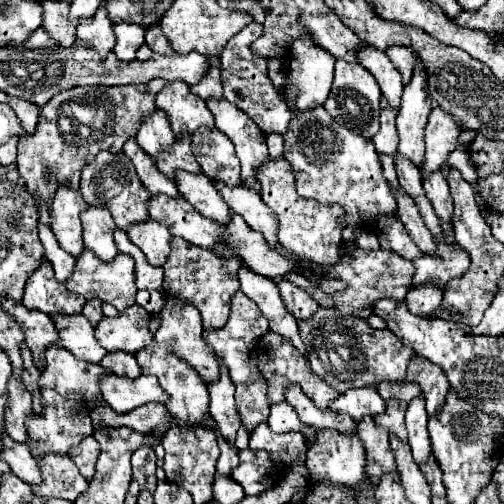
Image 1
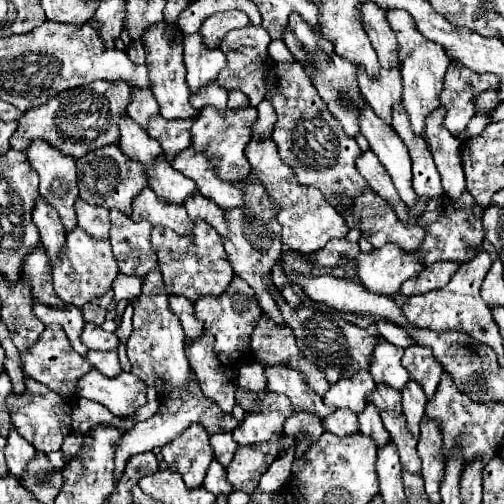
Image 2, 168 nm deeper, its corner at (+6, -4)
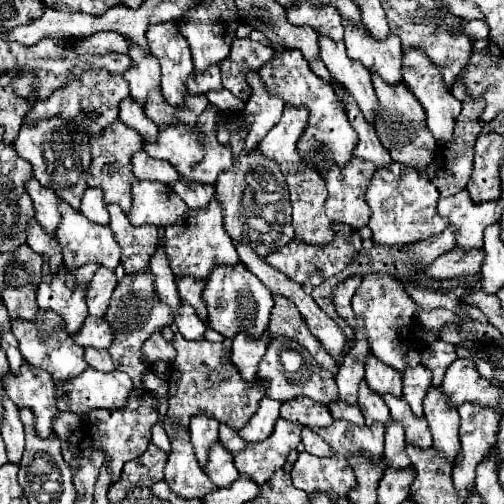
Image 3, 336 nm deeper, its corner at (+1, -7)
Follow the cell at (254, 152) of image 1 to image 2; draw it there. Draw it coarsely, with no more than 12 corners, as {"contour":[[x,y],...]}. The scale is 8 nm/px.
{"contour":[[217,82],[201,88],[189,100],[197,110],[213,104],[227,108],[227,92]]}

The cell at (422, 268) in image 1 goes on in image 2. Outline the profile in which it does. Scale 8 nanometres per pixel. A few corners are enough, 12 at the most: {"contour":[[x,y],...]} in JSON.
{"contour":[[469,192],[443,194],[419,218],[427,228],[425,264],[471,260],[481,248],[481,218]]}

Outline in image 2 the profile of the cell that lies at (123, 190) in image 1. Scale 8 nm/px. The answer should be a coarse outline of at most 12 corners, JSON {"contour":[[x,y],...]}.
{"contour":[[117,144],[77,160],[79,196],[131,216],[147,186]]}

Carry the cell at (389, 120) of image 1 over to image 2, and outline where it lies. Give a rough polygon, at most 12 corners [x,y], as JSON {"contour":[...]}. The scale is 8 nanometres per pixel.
{"contour":[[357,68],[361,94],[385,122],[401,102],[399,70],[381,68],[373,80]]}

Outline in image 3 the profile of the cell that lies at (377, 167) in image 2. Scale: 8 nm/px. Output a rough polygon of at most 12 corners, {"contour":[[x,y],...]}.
{"contour":[[350,95],[346,113],[360,139],[354,157],[388,167],[392,157],[382,147],[374,127],[362,119]]}

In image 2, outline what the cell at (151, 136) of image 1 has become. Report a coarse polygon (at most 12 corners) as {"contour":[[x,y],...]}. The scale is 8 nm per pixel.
{"contour":[[131,88],[127,114],[143,128],[159,114],[149,88]]}

